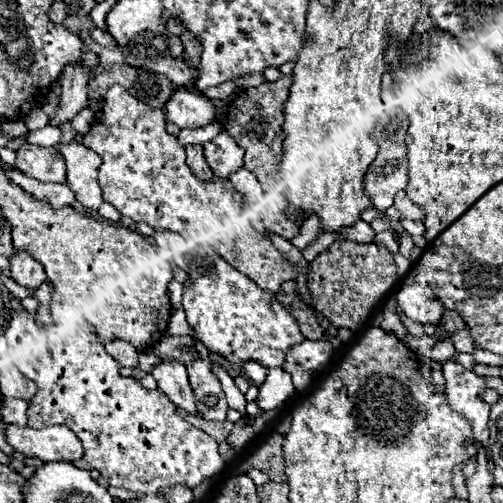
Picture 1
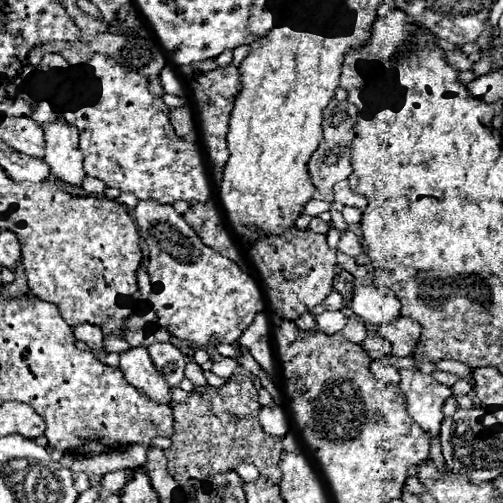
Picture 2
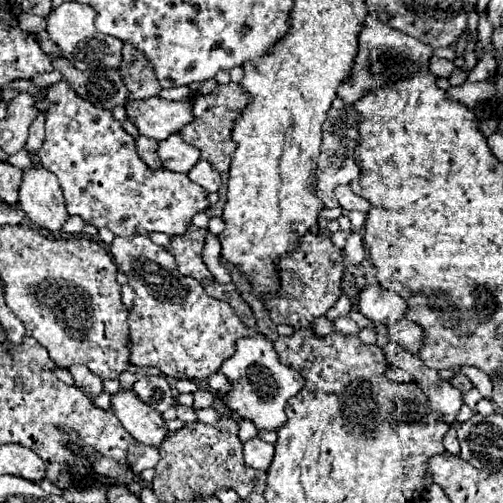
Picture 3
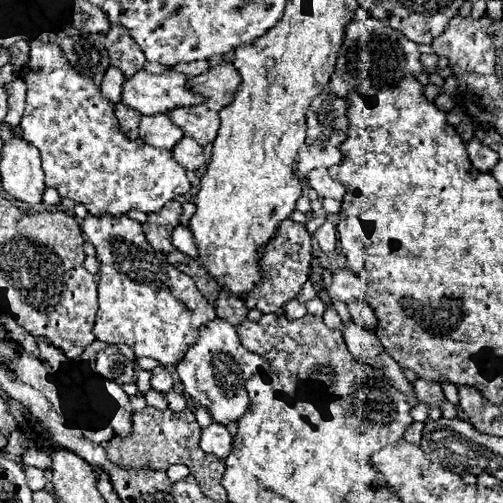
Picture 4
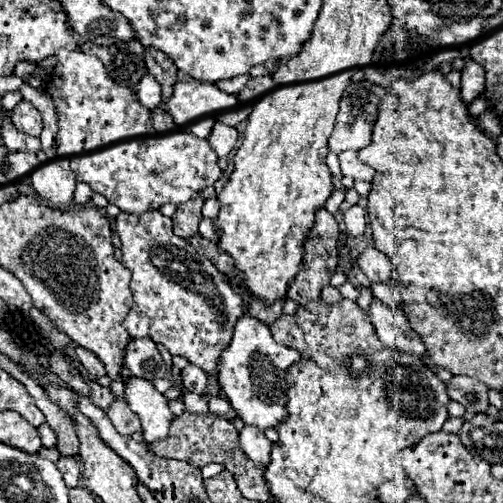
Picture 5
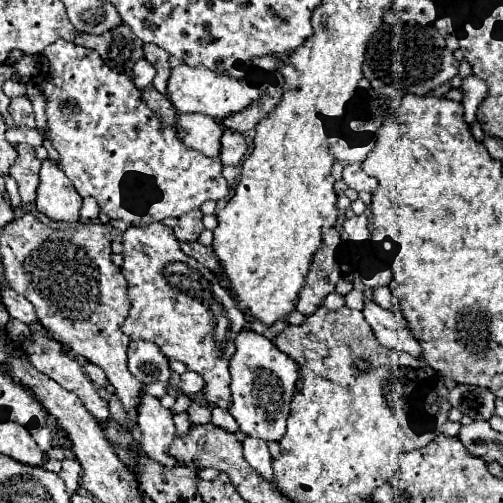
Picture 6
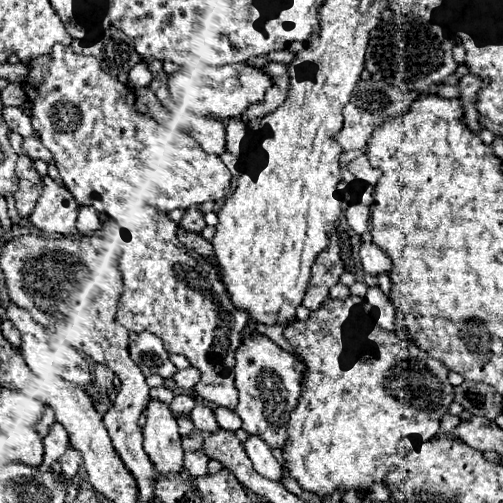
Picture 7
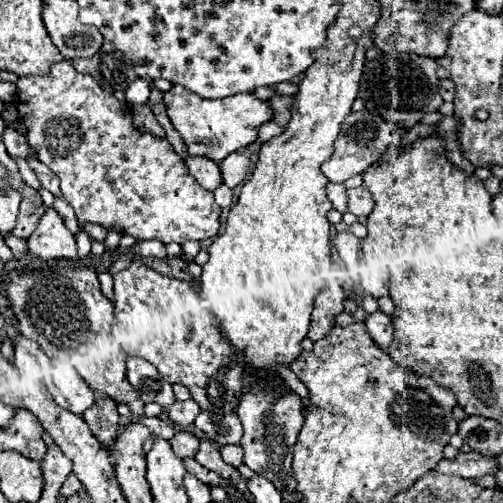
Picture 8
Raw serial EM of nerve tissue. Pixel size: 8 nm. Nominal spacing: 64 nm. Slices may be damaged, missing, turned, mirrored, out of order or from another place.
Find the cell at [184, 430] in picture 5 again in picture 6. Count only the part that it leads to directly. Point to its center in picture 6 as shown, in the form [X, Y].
[208, 446]

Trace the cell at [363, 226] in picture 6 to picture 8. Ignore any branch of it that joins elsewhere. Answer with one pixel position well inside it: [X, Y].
[347, 245]

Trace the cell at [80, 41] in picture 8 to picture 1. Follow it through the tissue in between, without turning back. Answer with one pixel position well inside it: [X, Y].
[135, 21]

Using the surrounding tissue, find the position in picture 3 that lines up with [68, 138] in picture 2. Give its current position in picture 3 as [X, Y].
[44, 173]

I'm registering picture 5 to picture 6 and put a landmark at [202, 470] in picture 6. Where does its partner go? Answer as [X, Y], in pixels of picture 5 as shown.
[201, 467]

